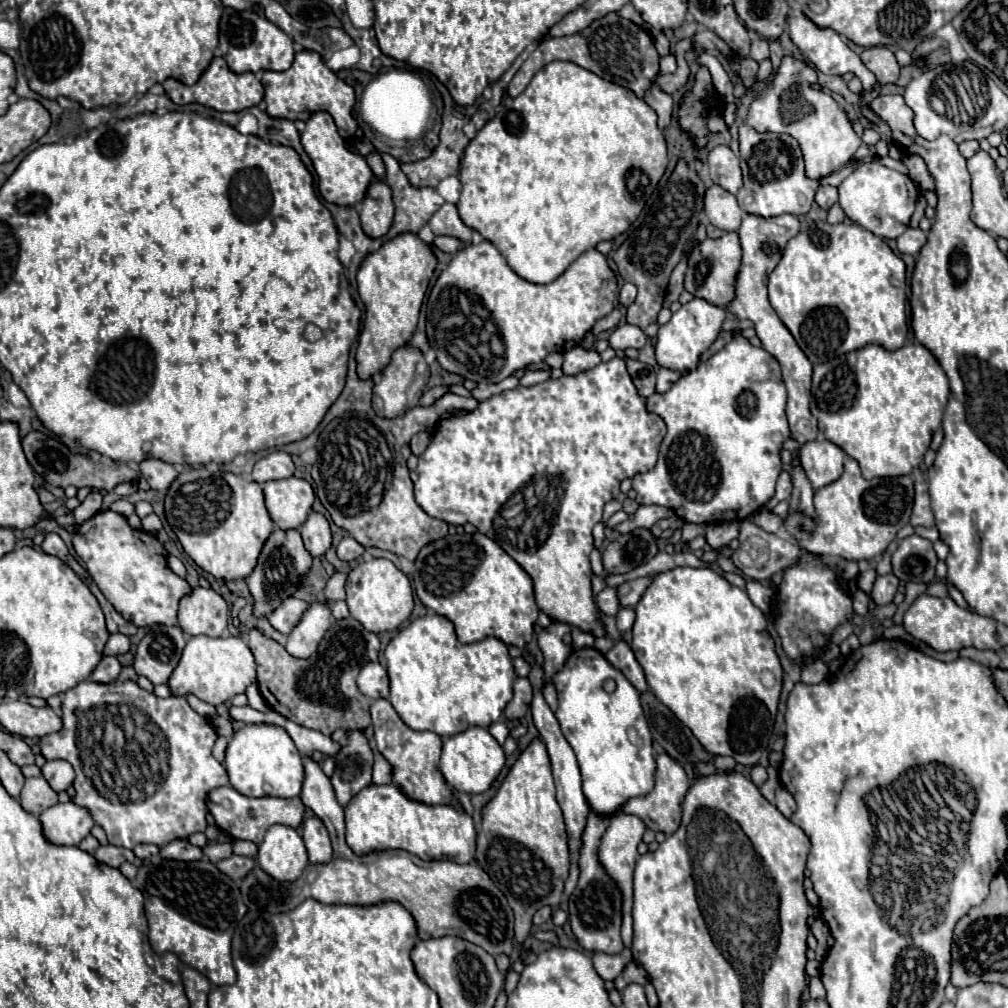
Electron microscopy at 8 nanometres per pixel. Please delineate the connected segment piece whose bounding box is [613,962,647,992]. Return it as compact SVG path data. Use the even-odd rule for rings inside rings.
M631 962L617 978L615 978L615 988L621 992L621 990L625 990L629 984L633 984L633 982L637 982L637 984L641 984L641 986L645 986L647 984L647 972L639 966L639 964L635 964L635 962Z

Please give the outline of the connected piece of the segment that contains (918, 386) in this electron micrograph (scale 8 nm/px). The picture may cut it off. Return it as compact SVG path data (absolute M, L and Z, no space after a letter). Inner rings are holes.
M869 344L825 364L817 364L813 368L811 396L811 414L819 422L819 432L837 444L847 456L855 458L861 466L863 478L869 480L877 476L911 474L923 462L933 432L941 426L949 398L949 382L935 356L921 344L907 344L895 352Z

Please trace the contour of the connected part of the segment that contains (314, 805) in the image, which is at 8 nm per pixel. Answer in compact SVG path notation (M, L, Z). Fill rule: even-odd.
M305 756L303 764L305 764L305 782L301 790L303 804L311 808L317 818L323 820L331 838L345 838L343 808L335 800L329 778L323 774L319 762L315 762L311 756Z

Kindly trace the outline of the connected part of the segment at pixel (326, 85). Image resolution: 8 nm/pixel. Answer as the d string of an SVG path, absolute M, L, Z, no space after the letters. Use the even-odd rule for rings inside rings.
M303 50L295 54L295 62L289 70L283 72L263 72L263 88L265 88L265 106L271 118L287 118L287 120L303 120L311 118L317 112L329 112L339 128L343 140L353 140L357 134L357 120L353 118L355 92L349 84L339 80L321 60L317 52Z

